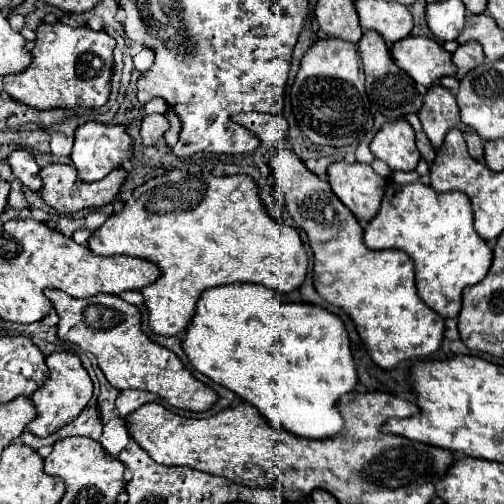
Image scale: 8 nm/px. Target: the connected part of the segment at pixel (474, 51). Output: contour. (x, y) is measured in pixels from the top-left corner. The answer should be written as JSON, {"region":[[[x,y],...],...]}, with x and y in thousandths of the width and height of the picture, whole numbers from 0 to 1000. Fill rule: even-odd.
{"region":[[[927,83],[927,87],[911,91],[907,103],[899,107],[899,123],[903,123],[903,131],[907,131],[907,155],[919,159],[919,151],[923,151],[931,139],[946,135],[950,127],[958,127],[958,119],[962,119],[962,111],[958,111],[954,87],[946,87],[946,83]]]}

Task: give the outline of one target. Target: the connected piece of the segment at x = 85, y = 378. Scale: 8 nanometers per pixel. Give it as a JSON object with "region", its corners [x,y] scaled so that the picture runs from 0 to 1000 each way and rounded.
{"region":[[[109,698],[109,702],[93,706],[93,726],[97,726],[97,750],[85,762],[85,770],[73,774],[62,790],[73,821],[54,845],[54,853],[62,861],[81,865],[81,869],[113,857],[117,849],[125,849],[129,841],[149,833],[161,821],[161,813],[169,810],[169,802],[181,794],[181,778],[185,778],[181,750],[177,750],[173,734],[165,730],[157,706],[149,706],[141,698]]]}

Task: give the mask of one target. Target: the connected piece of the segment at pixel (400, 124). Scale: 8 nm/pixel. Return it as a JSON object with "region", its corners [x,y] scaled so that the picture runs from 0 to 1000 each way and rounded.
{"region":[[[808,238],[760,246],[736,278],[736,302],[776,337],[796,341],[819,341],[835,313],[823,290],[823,262]]]}

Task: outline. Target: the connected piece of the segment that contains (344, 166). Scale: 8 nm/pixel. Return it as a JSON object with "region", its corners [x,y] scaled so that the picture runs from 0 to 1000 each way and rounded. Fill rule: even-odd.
{"region":[[[661,321],[649,337],[649,357],[665,389],[712,440],[732,440],[748,425],[768,357],[744,345],[736,325]]]}

